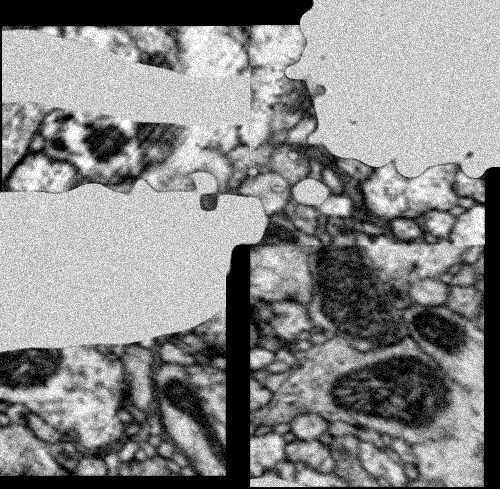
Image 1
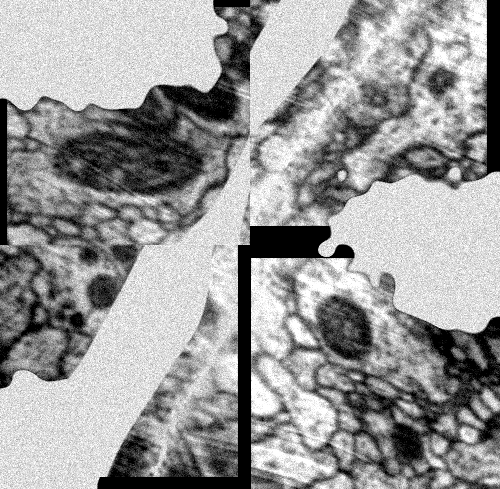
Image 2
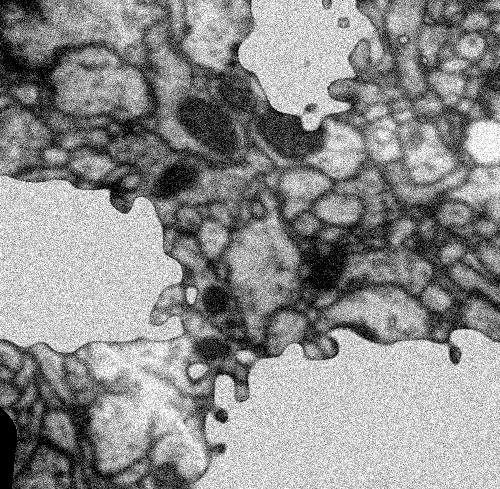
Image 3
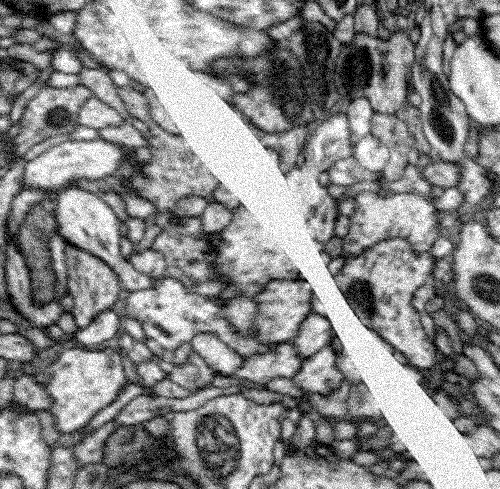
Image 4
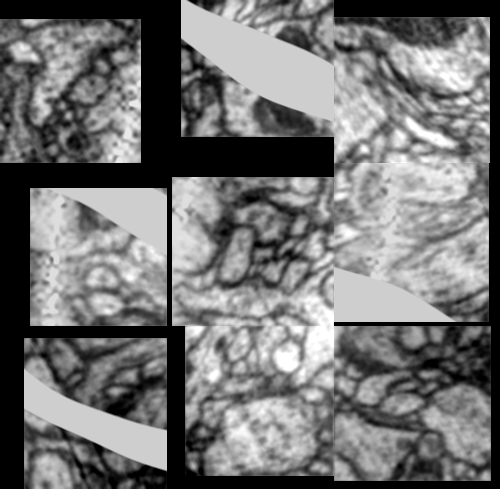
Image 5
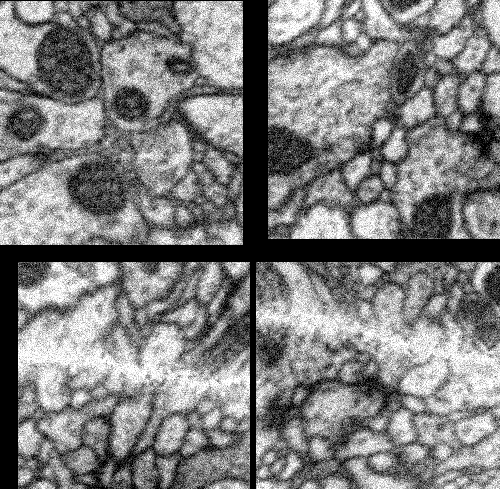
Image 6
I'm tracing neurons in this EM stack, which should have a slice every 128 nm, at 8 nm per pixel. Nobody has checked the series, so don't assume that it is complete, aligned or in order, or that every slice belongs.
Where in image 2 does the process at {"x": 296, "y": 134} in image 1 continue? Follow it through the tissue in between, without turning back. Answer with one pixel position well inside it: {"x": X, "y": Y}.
{"x": 335, "y": 72}

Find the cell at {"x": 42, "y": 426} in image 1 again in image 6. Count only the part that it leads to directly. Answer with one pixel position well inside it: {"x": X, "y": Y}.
{"x": 451, "y": 3}

